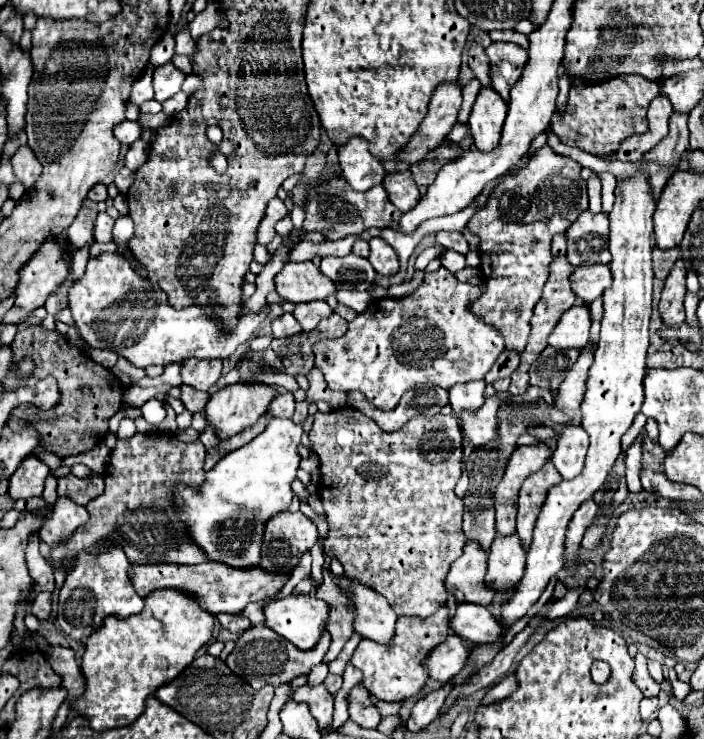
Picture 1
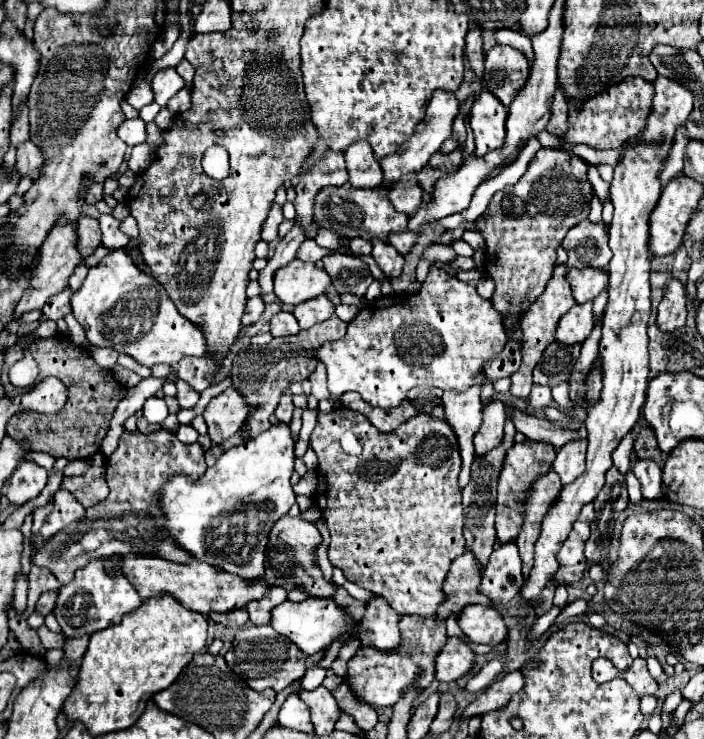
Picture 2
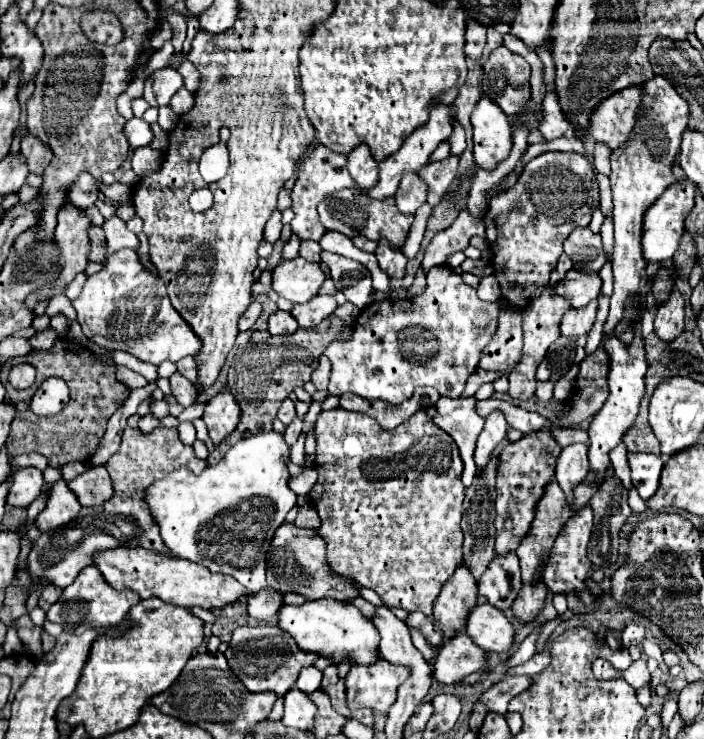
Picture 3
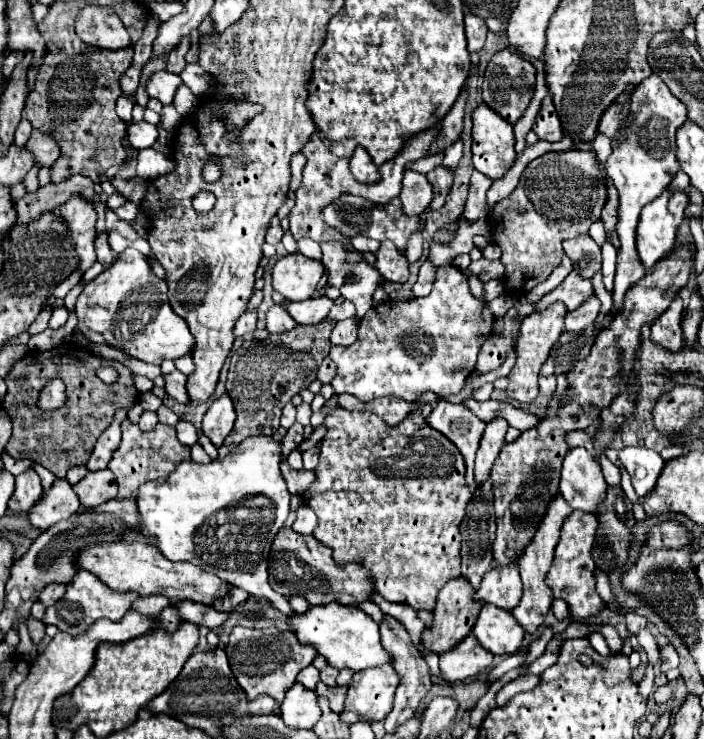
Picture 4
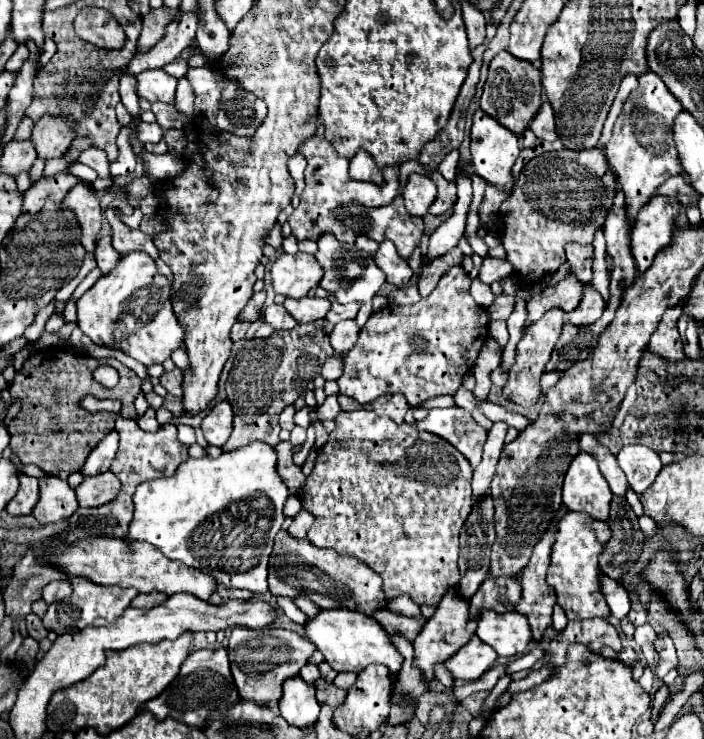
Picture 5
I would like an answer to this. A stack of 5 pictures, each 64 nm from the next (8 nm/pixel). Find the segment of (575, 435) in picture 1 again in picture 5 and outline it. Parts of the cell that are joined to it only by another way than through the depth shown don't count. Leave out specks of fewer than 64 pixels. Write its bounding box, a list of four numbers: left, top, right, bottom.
[562,452,610,520]

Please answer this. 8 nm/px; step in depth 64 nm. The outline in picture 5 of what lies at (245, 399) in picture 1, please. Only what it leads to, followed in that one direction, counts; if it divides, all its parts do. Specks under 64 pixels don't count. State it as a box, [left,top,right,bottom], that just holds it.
[202,400,234,446]

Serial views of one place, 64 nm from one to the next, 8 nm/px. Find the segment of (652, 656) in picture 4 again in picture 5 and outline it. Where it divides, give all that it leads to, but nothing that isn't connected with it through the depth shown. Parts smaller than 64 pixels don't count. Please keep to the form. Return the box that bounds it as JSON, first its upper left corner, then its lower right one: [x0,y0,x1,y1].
[633,623,656,645]

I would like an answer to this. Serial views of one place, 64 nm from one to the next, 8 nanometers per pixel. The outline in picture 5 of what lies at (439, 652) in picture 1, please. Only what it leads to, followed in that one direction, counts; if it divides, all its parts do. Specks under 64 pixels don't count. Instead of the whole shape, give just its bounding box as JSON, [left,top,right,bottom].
[444,634,498,682]

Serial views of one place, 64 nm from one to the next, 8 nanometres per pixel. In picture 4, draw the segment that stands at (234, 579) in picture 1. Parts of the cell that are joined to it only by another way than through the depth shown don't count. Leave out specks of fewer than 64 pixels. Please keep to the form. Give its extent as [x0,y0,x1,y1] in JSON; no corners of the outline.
[78,542,234,606]

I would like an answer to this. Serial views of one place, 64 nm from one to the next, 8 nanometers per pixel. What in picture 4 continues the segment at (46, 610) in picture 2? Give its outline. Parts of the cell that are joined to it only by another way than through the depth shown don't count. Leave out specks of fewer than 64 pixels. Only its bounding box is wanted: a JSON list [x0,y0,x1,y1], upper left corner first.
[38,584,66,608]

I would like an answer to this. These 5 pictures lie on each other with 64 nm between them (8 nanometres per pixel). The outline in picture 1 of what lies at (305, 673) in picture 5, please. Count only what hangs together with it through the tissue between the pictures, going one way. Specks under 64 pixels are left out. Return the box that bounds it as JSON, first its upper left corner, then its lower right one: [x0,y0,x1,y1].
[308,664,330,686]

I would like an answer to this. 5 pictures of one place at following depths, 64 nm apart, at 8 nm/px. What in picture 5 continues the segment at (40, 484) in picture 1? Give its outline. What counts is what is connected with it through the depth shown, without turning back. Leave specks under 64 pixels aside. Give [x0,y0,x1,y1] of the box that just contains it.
[6,474,40,516]

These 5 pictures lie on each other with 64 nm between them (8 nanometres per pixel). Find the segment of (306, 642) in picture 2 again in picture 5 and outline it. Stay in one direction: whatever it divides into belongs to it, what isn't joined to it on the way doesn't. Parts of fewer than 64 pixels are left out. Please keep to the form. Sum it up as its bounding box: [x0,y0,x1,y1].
[304,610,402,676]

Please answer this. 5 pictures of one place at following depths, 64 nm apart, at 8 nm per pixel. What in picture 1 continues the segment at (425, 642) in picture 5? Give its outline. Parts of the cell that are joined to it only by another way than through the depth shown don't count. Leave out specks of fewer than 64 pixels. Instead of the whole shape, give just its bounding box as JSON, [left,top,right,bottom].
[446,542,494,604]

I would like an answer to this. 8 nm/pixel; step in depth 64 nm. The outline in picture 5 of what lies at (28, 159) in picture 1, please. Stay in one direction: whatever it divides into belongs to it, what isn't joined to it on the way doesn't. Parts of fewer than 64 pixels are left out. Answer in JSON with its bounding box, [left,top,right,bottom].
[32,116,72,160]

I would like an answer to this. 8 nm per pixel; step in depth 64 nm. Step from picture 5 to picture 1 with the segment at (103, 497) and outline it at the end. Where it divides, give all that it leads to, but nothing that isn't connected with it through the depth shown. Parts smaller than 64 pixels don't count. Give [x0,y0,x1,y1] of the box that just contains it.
[58,472,104,506]

